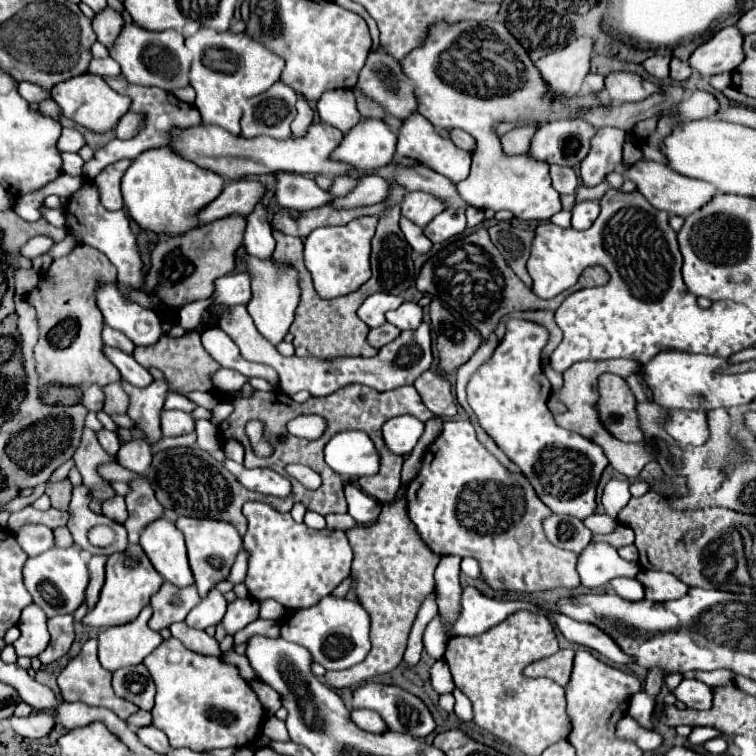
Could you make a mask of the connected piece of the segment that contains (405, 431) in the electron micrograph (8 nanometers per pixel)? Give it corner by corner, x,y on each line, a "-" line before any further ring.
399,415
383,425
383,439
397,455
409,455
423,435
425,425
413,415

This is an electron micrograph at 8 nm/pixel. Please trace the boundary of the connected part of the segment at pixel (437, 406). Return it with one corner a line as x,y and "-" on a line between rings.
435,369
425,371
417,381
415,389
419,391
425,407
437,417
453,417
457,413
457,407
451,397
451,385
445,377
441,377

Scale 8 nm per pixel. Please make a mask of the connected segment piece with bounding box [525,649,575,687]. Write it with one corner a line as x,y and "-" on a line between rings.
561,649
551,657
545,657
545,659
531,663
525,669
525,675
527,677
549,677
555,683
559,683
561,687
565,687
569,683
569,677
571,677
573,657
575,657
575,649

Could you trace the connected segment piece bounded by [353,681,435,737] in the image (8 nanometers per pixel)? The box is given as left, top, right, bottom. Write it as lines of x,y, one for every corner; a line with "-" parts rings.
373,681
359,685
353,691
353,709
377,711
387,721
391,731
409,733
413,737
427,737
435,729
435,721
433,721
431,711
427,709
427,705
419,697
415,697
413,693
409,693
397,685
385,685
385,683
373,683

